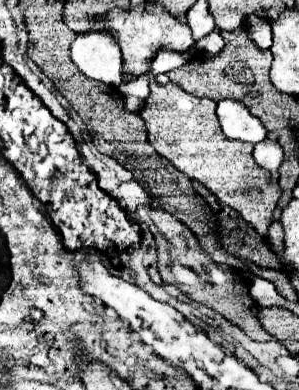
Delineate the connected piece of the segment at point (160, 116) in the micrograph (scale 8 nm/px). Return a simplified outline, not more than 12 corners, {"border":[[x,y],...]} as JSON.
{"border":[[159,85],[139,115],[153,149],[265,237],[281,189],[215,101]]}

